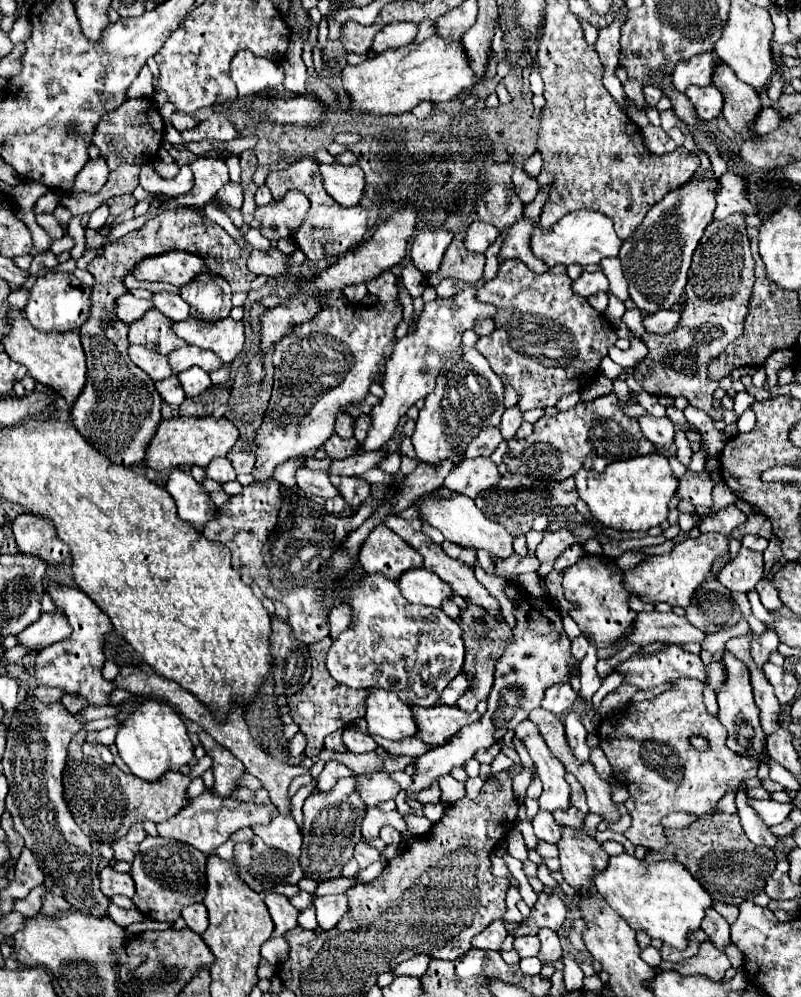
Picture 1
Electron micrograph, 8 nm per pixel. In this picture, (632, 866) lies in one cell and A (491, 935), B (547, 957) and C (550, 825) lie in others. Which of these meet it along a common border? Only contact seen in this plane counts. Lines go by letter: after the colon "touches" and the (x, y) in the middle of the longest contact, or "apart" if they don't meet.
A: apart
B: apart
C: apart

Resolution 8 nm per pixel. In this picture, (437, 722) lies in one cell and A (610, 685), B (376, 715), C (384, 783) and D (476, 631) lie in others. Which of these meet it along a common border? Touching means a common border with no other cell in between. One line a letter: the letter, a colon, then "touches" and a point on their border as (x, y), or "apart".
A: apart
B: touches (414, 720)
C: apart
D: touches (463, 710)

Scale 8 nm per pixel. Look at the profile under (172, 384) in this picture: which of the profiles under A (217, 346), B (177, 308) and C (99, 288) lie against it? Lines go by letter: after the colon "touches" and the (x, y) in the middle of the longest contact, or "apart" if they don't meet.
A: apart
B: apart
C: touches (157, 391)

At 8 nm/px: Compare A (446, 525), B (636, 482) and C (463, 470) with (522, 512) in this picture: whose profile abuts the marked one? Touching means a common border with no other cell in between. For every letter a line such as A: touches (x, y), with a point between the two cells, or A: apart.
A: touches (492, 519)
B: touches (576, 487)
C: touches (487, 488)

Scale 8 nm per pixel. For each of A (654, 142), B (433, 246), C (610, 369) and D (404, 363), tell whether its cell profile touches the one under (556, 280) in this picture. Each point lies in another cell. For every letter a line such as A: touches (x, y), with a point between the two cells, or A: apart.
A: apart
B: apart
C: touches (600, 363)
D: touches (487, 303)

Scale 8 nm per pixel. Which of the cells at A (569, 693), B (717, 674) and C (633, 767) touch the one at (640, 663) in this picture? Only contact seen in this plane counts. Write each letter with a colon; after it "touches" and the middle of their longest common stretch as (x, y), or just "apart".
A: apart
B: touches (706, 674)
C: touches (687, 678)

